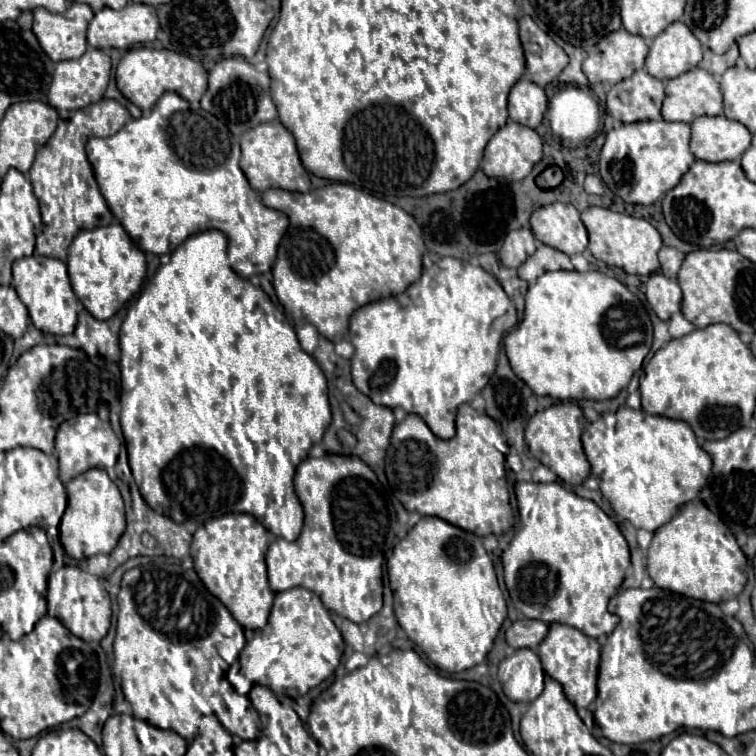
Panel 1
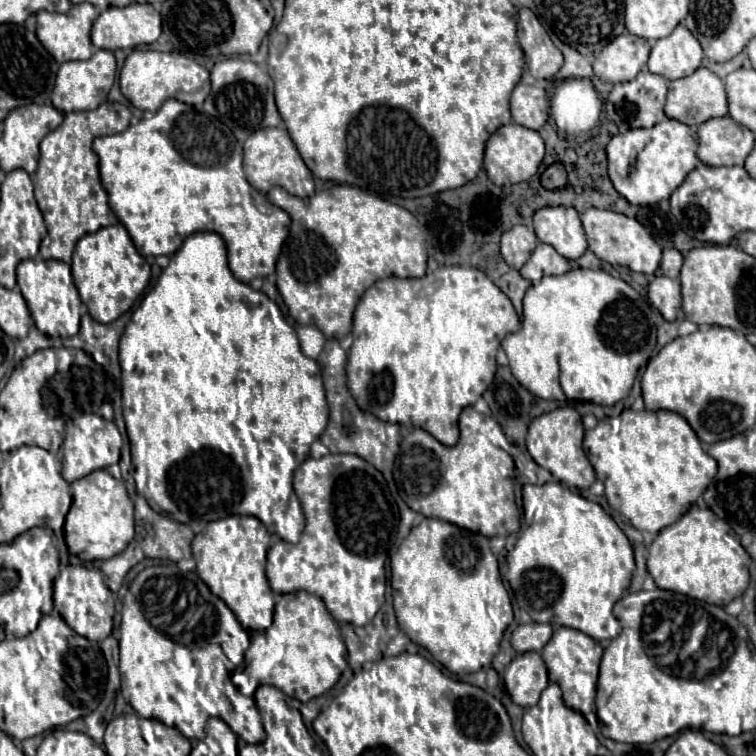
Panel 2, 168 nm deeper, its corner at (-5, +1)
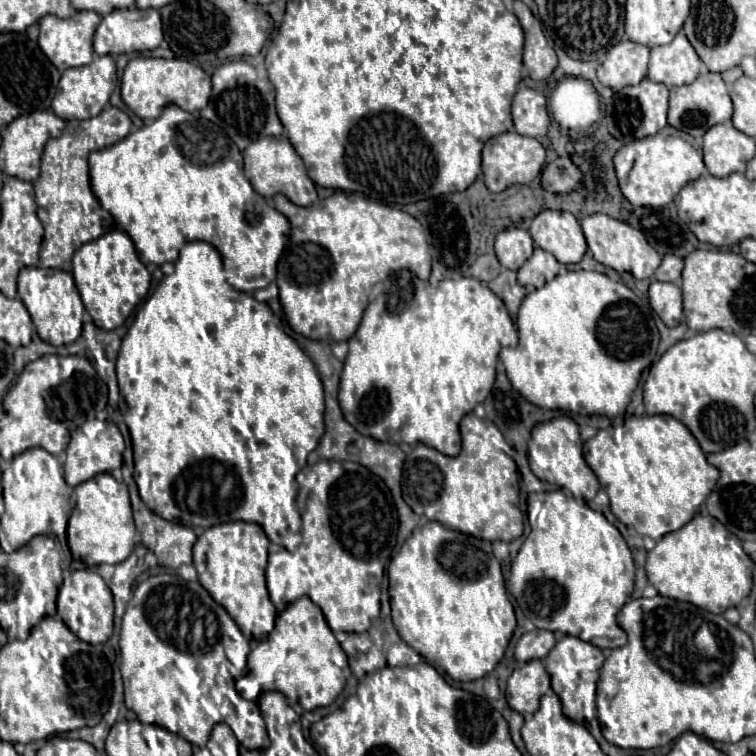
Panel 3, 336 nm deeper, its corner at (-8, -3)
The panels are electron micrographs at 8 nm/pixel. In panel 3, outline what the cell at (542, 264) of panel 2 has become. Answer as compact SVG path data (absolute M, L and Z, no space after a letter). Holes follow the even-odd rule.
M535 246L531 258L517 270L517 282L525 288L541 288L547 280L553 280L561 272L561 264L551 252Z

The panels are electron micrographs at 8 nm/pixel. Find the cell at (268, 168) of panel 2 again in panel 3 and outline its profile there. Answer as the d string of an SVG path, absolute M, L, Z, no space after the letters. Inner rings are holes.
M287 136L261 138L243 150L243 158L245 158L245 176L261 196L271 198L275 194L285 194L297 206L311 206L319 202L315 186L305 172L303 160L297 156Z

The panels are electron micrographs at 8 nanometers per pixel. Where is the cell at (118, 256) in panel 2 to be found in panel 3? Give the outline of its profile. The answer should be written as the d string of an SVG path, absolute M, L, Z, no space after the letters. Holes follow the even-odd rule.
M115 230L103 234L93 242L87 242L75 252L73 280L95 326L103 330L113 330L119 328L135 310L135 306L145 298L145 294L149 292L151 276L145 264L141 264L131 238L123 230Z

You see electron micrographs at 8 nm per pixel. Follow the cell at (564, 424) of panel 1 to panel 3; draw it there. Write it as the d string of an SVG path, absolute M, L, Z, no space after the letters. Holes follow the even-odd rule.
M559 416L549 422L537 424L533 428L531 440L529 440L529 464L531 464L533 474L539 480L553 482L559 488L573 492L575 498L591 500L591 498L595 498L595 494L599 490L597 476L583 460L583 442L579 436L579 426L569 416Z

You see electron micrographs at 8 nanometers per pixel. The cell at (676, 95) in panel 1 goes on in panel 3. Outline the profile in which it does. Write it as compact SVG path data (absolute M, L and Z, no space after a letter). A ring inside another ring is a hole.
M705 72L705 74L699 74L693 84L671 88L671 96L669 96L669 126L687 132L693 138L703 136L715 124L731 120L731 116L733 116L733 104L731 104L731 96L729 96L727 86L721 80L721 74Z

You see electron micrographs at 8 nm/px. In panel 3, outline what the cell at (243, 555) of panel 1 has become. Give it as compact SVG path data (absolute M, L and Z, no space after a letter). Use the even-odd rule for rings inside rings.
M225 522L211 526L203 532L201 538L197 538L193 546L193 566L197 568L199 582L213 594L213 600L225 610L229 610L229 616L237 622L241 632L245 634L247 640L261 640L273 630L275 622L275 606L269 600L267 586L265 586L265 568L267 568L267 548L269 548L269 538L261 530L261 526L251 524L251 522Z

